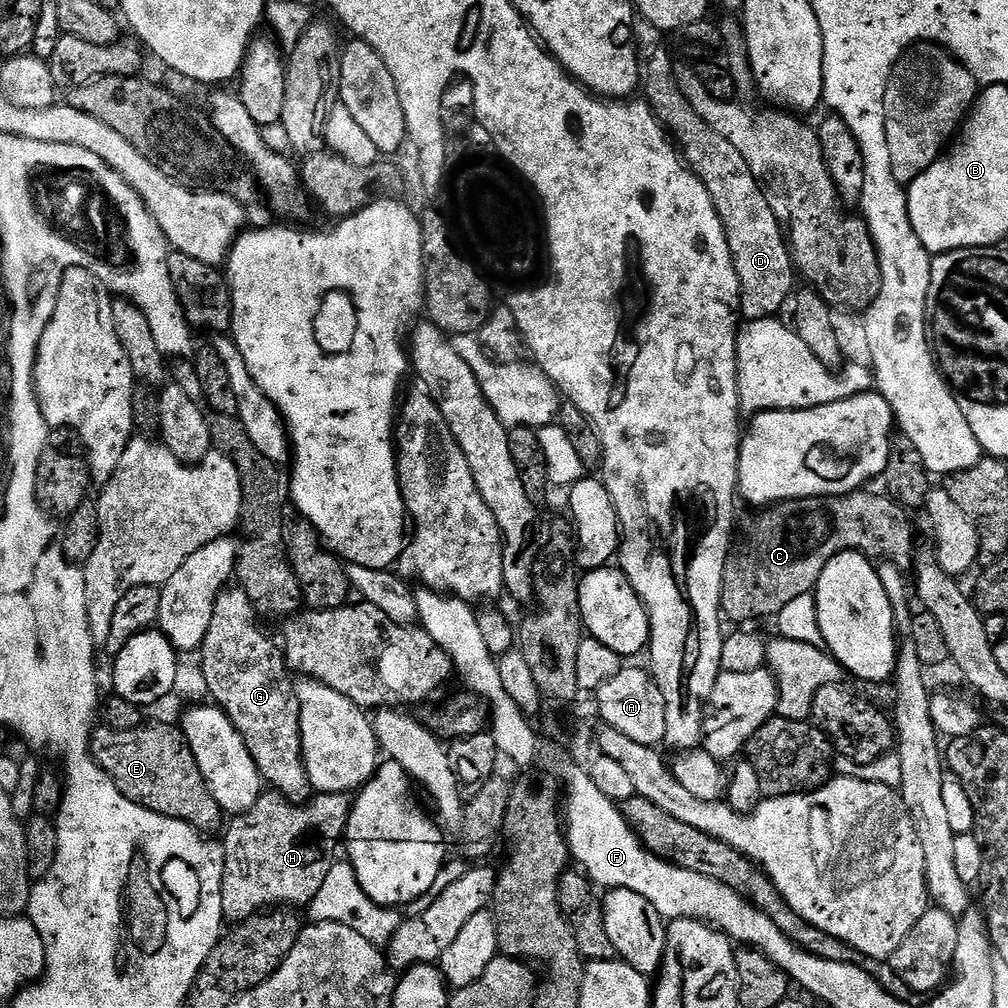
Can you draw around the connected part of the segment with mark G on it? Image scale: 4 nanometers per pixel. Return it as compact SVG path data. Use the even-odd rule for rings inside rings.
M228 586L220 593L214 606L214 618L210 618L210 630L206 630L204 643L198 649L200 672L204 675L204 684L213 696L215 703L230 718L232 725L242 734L246 750L254 758L260 771L260 779L265 785L281 792L295 804L303 804L310 796L310 785L304 755L302 754L302 734L300 733L300 703L296 697L293 673L279 643L276 644L260 629L256 621L258 609L250 602L244 589Z

